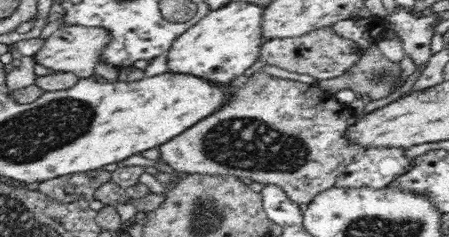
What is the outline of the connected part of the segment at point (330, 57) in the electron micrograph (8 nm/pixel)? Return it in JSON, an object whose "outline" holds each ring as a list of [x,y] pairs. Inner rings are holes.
{"outline":[[[330,26],[306,33],[301,37],[268,40],[261,46],[259,59],[266,65],[279,67],[292,73],[310,75],[316,80],[338,78],[344,71],[350,69],[356,61],[358,54],[353,53],[355,43],[335,35]]]}

